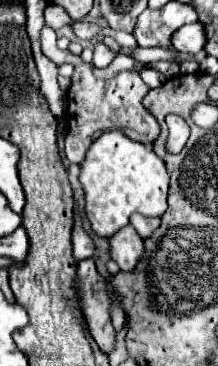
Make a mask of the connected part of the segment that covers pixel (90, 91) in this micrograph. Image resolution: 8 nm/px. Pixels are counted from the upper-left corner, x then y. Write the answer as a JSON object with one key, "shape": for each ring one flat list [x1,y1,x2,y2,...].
{"shape":[[43,26,41,30,41,50,43,54,53,60,57,66,71,62,75,64,75,74,71,78,71,88,67,90,67,112,69,112,69,134,65,138,65,156,71,164,81,164,91,142,99,138,107,130,121,130,135,142,153,144,159,136,159,124,157,120,143,108,141,100,149,92,149,86,141,80,139,72,127,70,119,72,111,80,99,80,93,76,93,64,81,62,79,56,73,56,71,52,61,52,55,44,55,32,49,26]]}

